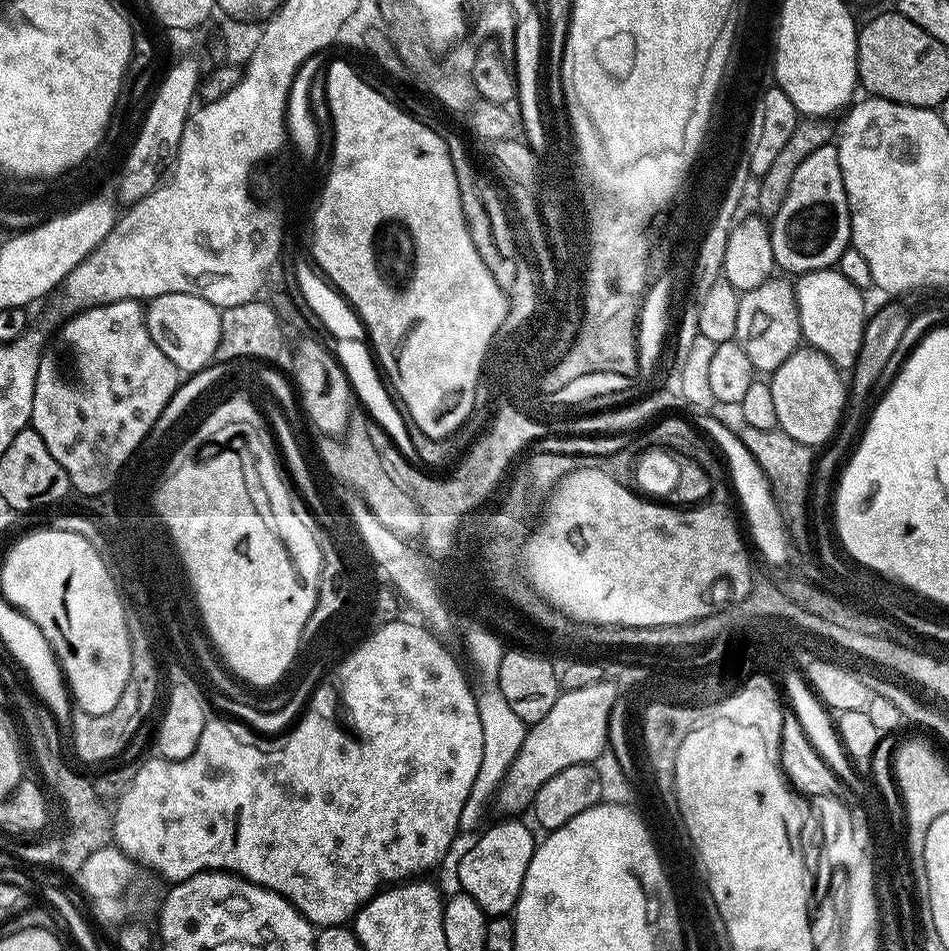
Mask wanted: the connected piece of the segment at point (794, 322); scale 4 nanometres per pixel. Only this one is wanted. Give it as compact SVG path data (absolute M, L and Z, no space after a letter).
M771 278L750 292L740 296L738 326L735 339L746 350L753 369L760 374L771 374L801 347L800 315L796 309L796 295L791 283Z

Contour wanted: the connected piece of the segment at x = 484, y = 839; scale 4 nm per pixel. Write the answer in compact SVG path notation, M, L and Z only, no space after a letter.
M520 818L512 819L516 820L504 820L501 824L490 825L488 829L485 827L458 866L459 887L474 898L489 917L507 916L515 909L526 878L526 866L530 866L530 858L538 843L537 837L532 837L531 830Z

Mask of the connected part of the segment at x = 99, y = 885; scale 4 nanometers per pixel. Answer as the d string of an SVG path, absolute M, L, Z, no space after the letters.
M99 848L81 862L74 876L85 898L92 903L92 912L100 924L109 924L116 930L129 924L155 921L159 917L166 895L165 881L120 848Z

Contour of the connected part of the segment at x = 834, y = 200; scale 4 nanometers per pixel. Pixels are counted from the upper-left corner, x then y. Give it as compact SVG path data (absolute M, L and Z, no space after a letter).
M829 142L814 150L814 154L794 170L790 190L778 214L771 217L770 231L777 269L803 274L839 265L842 254L852 242L852 223L835 143Z

